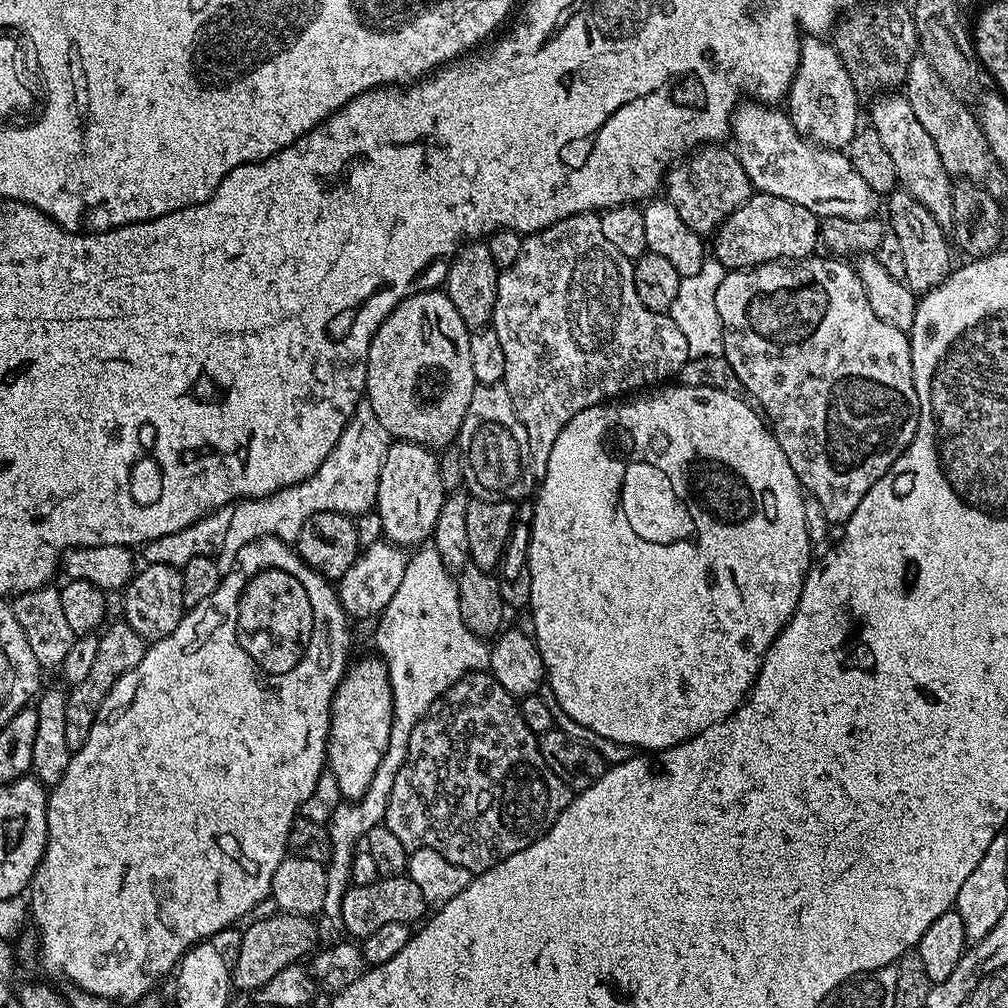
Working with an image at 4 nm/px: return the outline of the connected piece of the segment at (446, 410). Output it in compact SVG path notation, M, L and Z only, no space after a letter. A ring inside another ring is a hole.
M433 290L431 292L419 292L413 296L407 296L398 307L387 316L378 326L374 338L370 342L370 354L368 355L368 365L366 366L366 382L364 391L366 402L374 410L378 422L382 422L384 429L388 431L389 437L396 440L405 440L411 444L421 444L423 448L433 450L443 450L459 437L460 427L466 418L466 410L470 410L470 398L476 389L476 379L474 378L474 366L470 363L470 338L472 332L462 322L462 317L458 315L458 310L454 310L454 302L450 302L447 291Z

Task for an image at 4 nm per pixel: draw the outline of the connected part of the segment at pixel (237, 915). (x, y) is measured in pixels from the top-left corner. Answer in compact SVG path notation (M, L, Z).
M264 536L261 540L250 542L238 550L236 562L232 565L229 572L223 573L218 590L206 598L206 602L198 602L198 606L187 609L183 618L178 622L176 629L166 638L149 643L144 650L142 662L134 666L106 694L102 706L98 710L98 718L94 718L94 726L90 726L90 738L86 738L86 746L73 751L70 762L66 766L66 774L56 784L51 785L50 791L46 796L48 806L48 841L46 850L40 864L36 867L36 872L32 875L30 885L30 920L40 931L38 933L39 959L43 962L44 968L48 972L57 972L60 976L65 976L72 984L77 984L81 993L88 993L92 996L104 997L108 1001L119 1002L121 1005L132 1004L143 1000L147 992L153 991L157 987L156 983L167 977L169 973L177 967L181 958L187 954L192 947L201 940L209 940L214 934L218 934L224 928L233 927L237 922L249 915L252 908L258 906L263 899L270 896L272 883L274 882L274 870L286 858L288 851L288 835L290 826L296 821L297 816L301 815L301 808L307 799L315 792L319 776L326 770L326 761L328 759L328 731L330 730L330 718L332 717L332 699L336 693L336 688L340 684L340 679L344 677L346 669L349 667L348 651L352 648L352 636L348 633L348 624L350 617L345 612L344 607L340 605L340 597L337 589L329 581L325 580L311 568L307 562L296 553L295 547L291 543L279 540L277 536Z

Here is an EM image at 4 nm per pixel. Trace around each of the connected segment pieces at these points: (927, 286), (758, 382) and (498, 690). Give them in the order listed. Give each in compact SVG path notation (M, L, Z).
M903 190L893 192L887 197L886 204L888 204L887 223L890 225L890 231L899 238L905 256L904 283L917 294L934 290L954 268L953 249L950 247L946 230L938 222L934 222L930 210L926 210L926 206L922 206L922 202L918 202L918 198L914 198L909 192Z
M840 258L816 259L758 264L754 268L725 271L722 286L718 286L716 301L718 318L724 327L724 357L741 379L744 392L762 409L770 431L776 435L778 446L782 446L782 454L786 454L786 462L790 462L794 474L800 479L800 487L810 494L811 499L822 502L822 510L829 525L840 526L851 518L854 510L858 510L858 502L866 498L870 486L874 486L874 482L878 482L878 478L882 478L882 474L886 474L886 470L890 470L892 463L910 446L918 430L920 407L912 373L912 342L909 333L898 330L898 326L890 326L890 322L882 322L882 318L870 310L866 290L851 263Z
M481 670L451 684L414 726L406 762L402 762L402 770L394 778L394 790L390 790L384 823L409 850L438 850L450 862L475 874L490 870L518 850L526 850L566 810L569 799L562 778L542 758L537 733L522 722L517 697L503 689L490 671Z

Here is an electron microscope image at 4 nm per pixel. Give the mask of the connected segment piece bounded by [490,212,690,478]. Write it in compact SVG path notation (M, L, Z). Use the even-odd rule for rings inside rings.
M583 212L577 216L566 218L562 222L554 222L549 228L543 228L540 232L534 232L523 237L521 250L514 264L503 269L498 278L498 294L494 302L494 314L492 315L491 328L498 334L498 339L502 342L502 351L506 353L506 374L503 378L504 388L510 394L514 402L514 410L517 418L526 426L526 438L530 442L530 470L537 478L543 478L546 474L546 466L550 462L550 450L554 450L554 442L558 442L558 434L574 418L574 414L582 414L582 410L593 408L595 404L603 404L611 401L619 392L632 394L637 390L644 390L647 384L659 385L679 373L680 368L690 359L686 338L682 330L672 321L671 315L662 312L652 312L642 304L635 290L633 261L626 258L626 254L621 254L602 234L602 222L600 216L591 212Z

